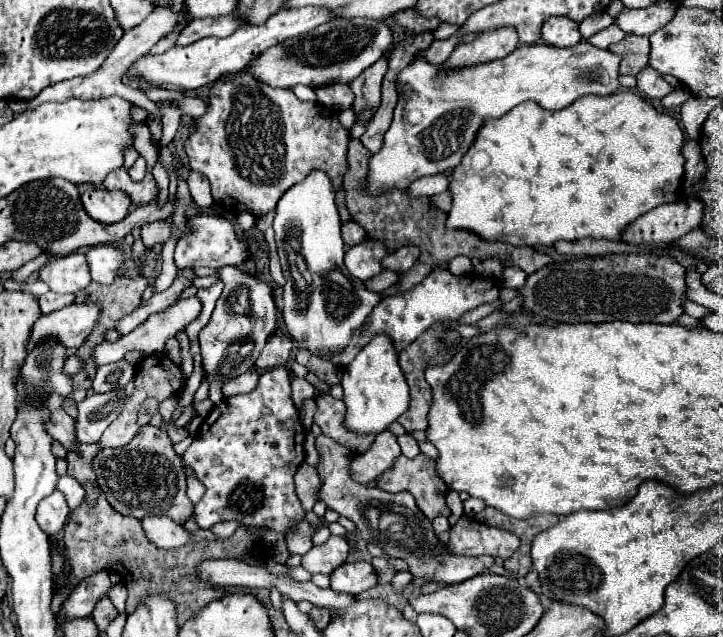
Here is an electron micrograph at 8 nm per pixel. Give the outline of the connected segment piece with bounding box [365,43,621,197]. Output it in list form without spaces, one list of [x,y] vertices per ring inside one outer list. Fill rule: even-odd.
[[[577,43],[575,47],[553,47],[553,45],[523,45],[517,47],[505,59],[497,59],[485,65],[475,65],[471,69],[455,69],[455,71],[441,71],[439,65],[429,65],[427,61],[411,61],[397,79],[399,93],[405,97],[405,107],[401,121],[390,127],[384,135],[383,147],[379,153],[371,155],[369,171],[367,171],[367,185],[365,191],[375,197],[389,189],[407,189],[415,179],[425,175],[435,175],[459,165],[461,157],[473,145],[477,129],[483,125],[487,117],[503,117],[515,105],[523,101],[537,101],[543,109],[561,109],[571,105],[573,99],[583,95],[611,95],[619,91],[619,63],[621,57],[611,53],[609,49],[599,49],[591,43]]]

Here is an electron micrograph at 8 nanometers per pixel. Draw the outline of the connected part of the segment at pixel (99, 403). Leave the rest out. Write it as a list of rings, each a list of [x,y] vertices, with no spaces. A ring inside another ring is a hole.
[[[135,377],[123,387],[113,389],[113,393],[101,393],[85,397],[77,409],[77,437],[81,443],[97,443],[103,435],[103,431],[117,419],[117,415],[123,409],[123,403],[131,397],[135,389]]]

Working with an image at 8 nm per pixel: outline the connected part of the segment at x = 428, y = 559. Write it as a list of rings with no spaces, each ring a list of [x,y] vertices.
[[[327,435],[315,439],[319,453],[317,473],[321,479],[321,489],[317,491],[317,501],[323,501],[327,509],[351,519],[357,525],[357,533],[373,545],[379,545],[389,557],[399,557],[409,565],[413,577],[425,577],[429,581],[443,583],[463,583],[475,575],[485,573],[493,565],[493,557],[457,557],[451,555],[447,545],[439,543],[431,521],[417,509],[411,493],[387,493],[379,487],[369,487],[357,483],[351,477],[351,451]]]

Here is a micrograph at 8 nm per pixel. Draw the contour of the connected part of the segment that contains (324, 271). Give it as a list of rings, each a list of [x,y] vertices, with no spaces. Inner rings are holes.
[[[313,169],[303,181],[289,187],[275,207],[273,229],[287,279],[283,287],[287,333],[299,347],[307,347],[315,355],[319,355],[319,351],[329,357],[341,353],[351,341],[353,331],[363,325],[367,315],[381,301],[381,295],[365,289],[343,265],[345,243],[341,239],[341,219],[331,179],[323,171]]]

